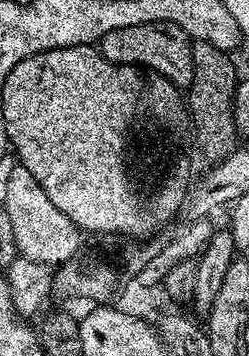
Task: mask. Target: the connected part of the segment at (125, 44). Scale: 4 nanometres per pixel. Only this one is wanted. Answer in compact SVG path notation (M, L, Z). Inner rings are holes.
M145 22L141 26L121 26L121 30L109 30L109 34L97 41L97 51L109 62L130 64L148 72L156 72L176 88L187 90L193 78L192 43L185 30L177 26L165 22Z

